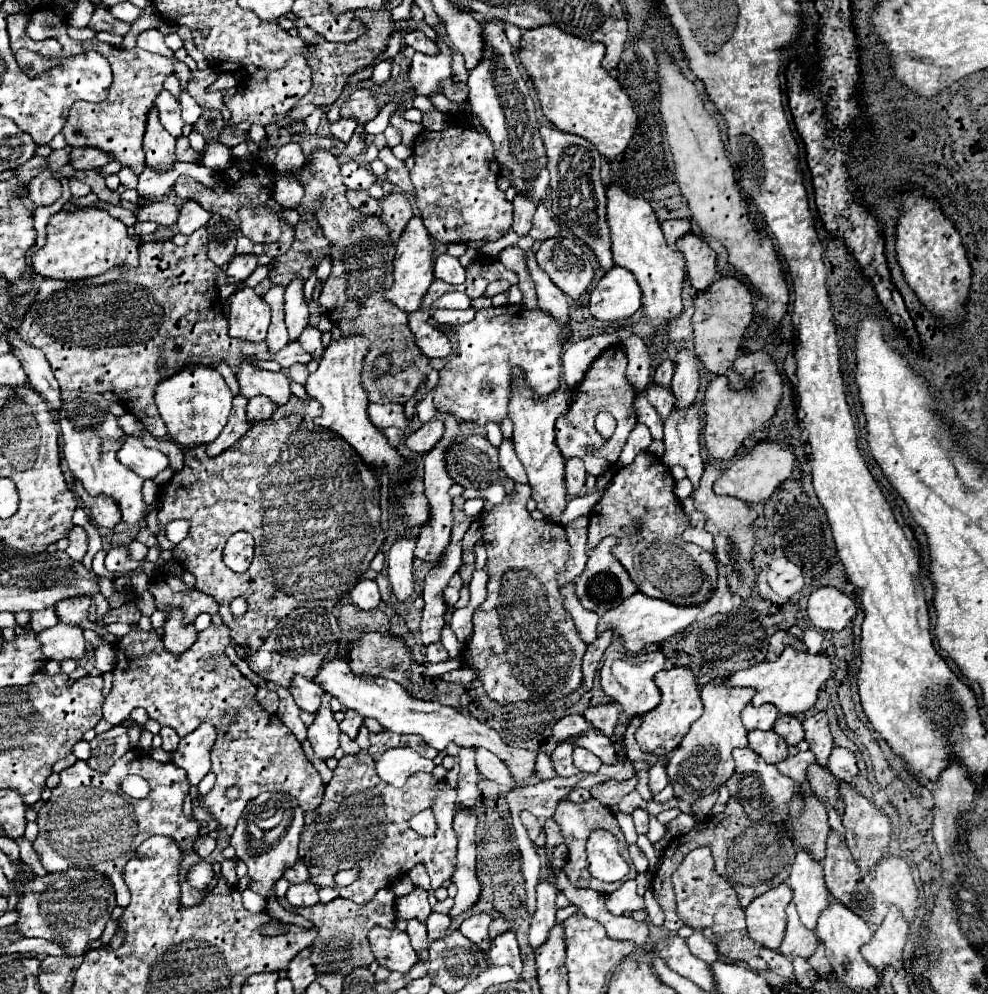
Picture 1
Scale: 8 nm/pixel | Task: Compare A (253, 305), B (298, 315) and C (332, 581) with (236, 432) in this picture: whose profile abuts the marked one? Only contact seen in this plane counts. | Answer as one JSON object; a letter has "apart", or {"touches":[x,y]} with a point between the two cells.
{"A":"apart","B":"apart","C":{"touches":[227,448]}}

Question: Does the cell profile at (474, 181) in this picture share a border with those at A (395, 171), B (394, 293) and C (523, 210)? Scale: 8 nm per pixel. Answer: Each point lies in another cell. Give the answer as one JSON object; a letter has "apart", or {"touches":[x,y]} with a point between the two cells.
{"A":{"touches":[412,184]},"B":{"touches":[426,229]},"C":{"touches":[512,215]}}

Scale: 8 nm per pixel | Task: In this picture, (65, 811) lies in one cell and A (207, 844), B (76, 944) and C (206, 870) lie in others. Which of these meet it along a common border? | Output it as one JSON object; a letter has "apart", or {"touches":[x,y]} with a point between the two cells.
{"A":{"touches":[194,849]},"B":{"touches":[93,869]},"C":{"touches":[190,867]}}

